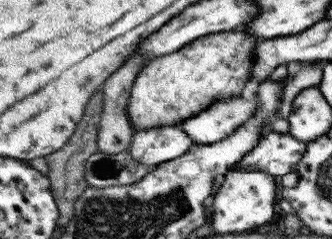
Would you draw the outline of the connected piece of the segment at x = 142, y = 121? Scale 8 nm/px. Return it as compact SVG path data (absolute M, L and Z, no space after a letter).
M241 29L202 36L171 54L152 58L138 72L131 87L126 105L130 125L135 131L175 125L183 119L207 110L214 102L235 99L241 95L244 85L250 80L254 68L254 50L259 40L255 35Z

